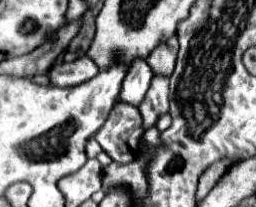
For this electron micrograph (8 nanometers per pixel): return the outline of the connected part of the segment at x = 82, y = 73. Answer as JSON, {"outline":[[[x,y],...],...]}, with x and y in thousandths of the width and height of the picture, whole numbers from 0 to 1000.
{"outline":[[[313,271],[289,300],[211,309],[195,329],[188,367],[211,415],[281,425],[281,415],[305,415],[305,406],[367,377],[383,348],[391,348],[391,329],[367,309],[367,290],[352,290],[344,271]]]}

